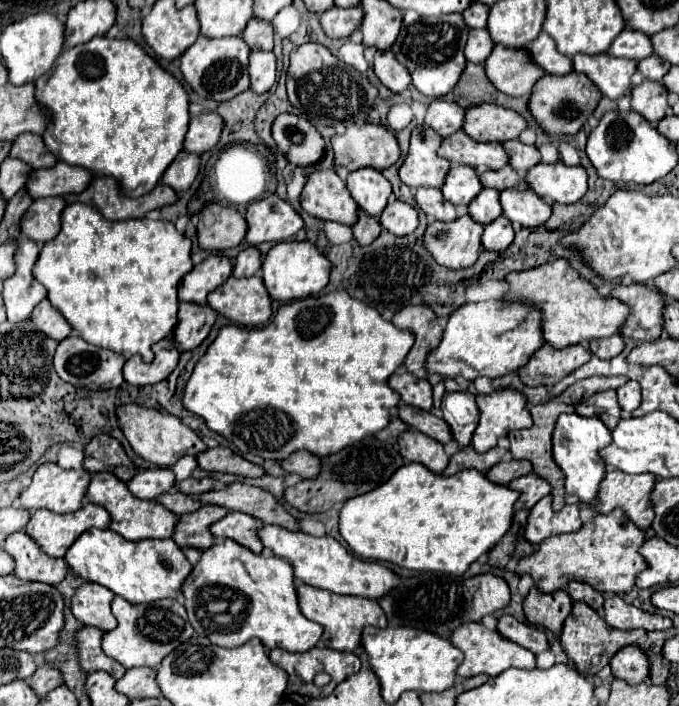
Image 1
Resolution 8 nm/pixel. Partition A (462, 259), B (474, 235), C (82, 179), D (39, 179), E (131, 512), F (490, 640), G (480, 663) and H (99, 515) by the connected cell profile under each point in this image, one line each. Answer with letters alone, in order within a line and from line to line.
A B
C D
E
F G
H

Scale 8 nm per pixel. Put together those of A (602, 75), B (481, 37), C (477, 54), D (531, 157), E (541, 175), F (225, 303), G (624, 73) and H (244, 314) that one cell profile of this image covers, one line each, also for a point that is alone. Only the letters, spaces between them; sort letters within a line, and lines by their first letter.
A G
B C
D
E
F H

